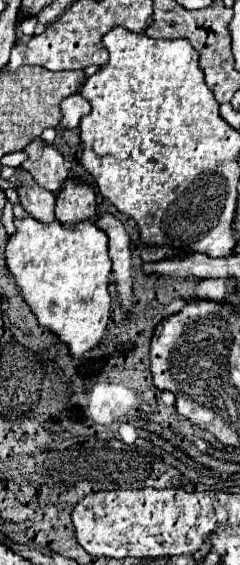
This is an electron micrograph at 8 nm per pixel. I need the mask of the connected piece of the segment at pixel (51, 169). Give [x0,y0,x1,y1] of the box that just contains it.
[21,138,69,194]

